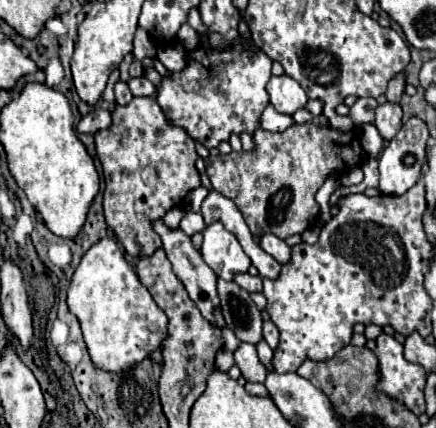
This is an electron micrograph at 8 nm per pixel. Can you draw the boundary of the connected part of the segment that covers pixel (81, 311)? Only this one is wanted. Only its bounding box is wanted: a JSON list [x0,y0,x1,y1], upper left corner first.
[68,237,168,373]

